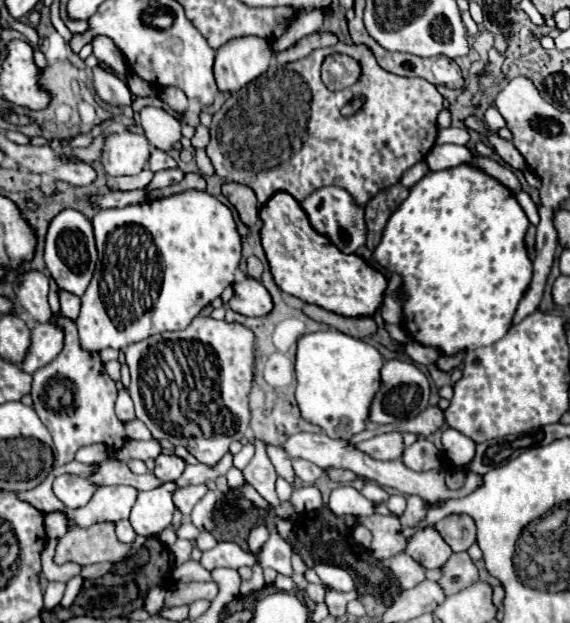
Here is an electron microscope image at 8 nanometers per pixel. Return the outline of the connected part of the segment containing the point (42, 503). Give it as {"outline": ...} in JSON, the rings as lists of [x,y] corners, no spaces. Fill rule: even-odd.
{"outline":[[[49,475],[43,483],[39,483],[39,487],[31,489],[31,491],[19,491],[19,499],[23,499],[25,503],[31,503],[37,511],[43,511],[43,513],[49,513],[49,511],[67,511],[69,509],[55,497],[53,489],[51,489],[51,481],[53,481],[53,475]]]}

